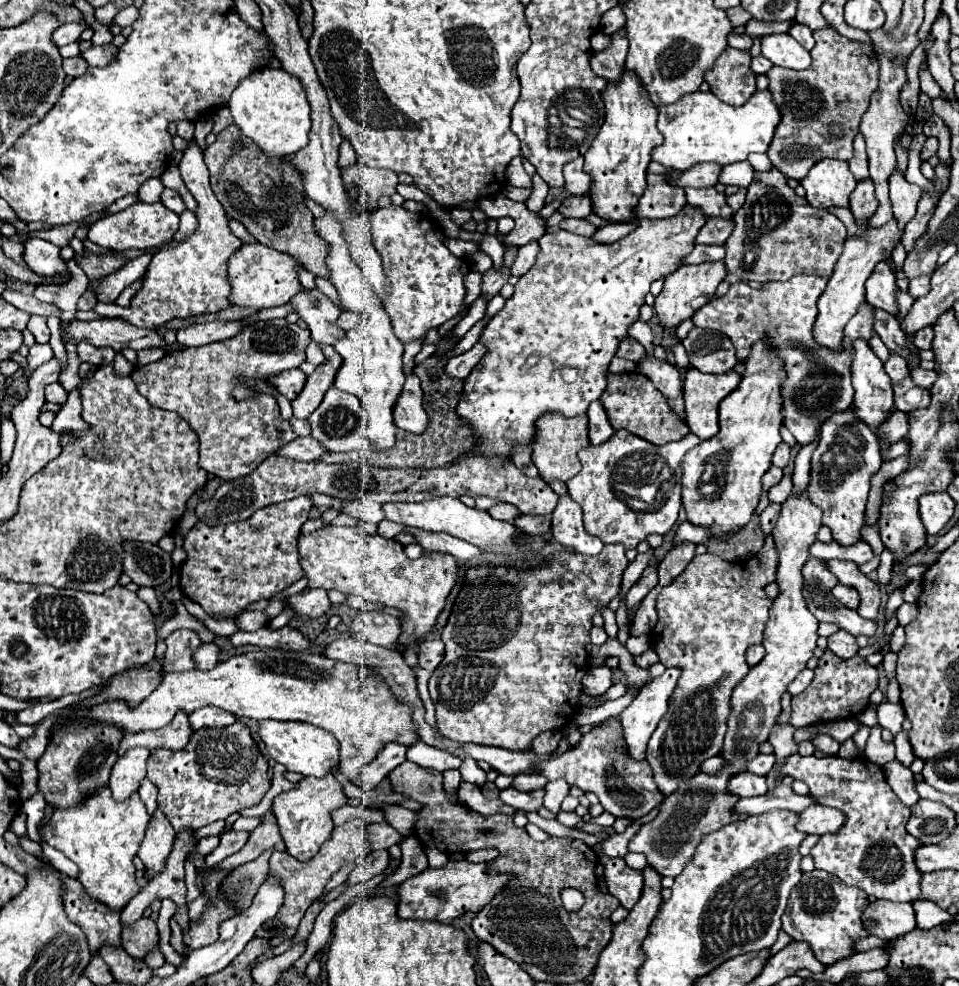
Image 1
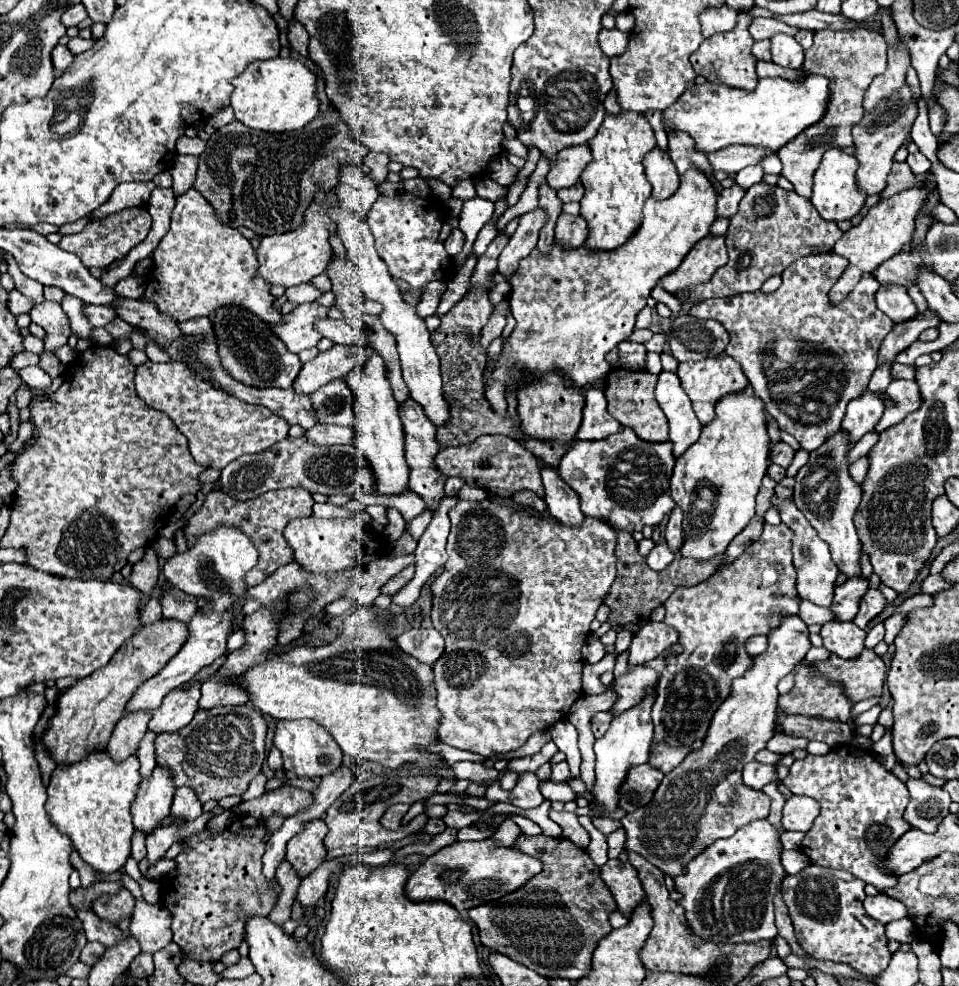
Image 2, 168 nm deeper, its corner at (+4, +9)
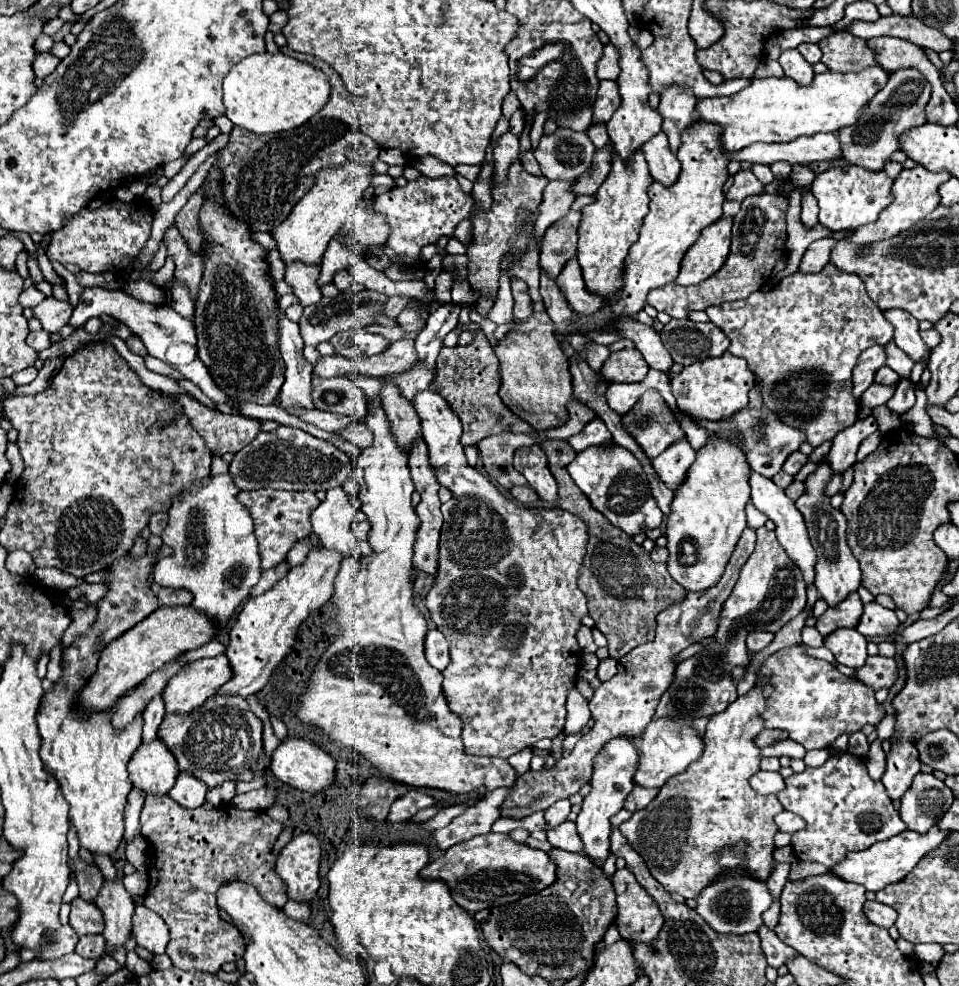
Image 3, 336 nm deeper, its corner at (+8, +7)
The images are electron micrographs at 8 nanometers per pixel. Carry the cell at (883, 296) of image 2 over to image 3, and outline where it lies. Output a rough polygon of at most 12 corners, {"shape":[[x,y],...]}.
{"shape":[[887,310],[893,342],[913,362],[927,362],[931,348],[919,336],[919,322],[905,310]]}

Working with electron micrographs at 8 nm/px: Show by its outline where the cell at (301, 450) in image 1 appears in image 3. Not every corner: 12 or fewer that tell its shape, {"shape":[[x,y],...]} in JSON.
{"shape":[[363,422],[347,426],[337,432],[341,438],[367,448],[373,434]]}

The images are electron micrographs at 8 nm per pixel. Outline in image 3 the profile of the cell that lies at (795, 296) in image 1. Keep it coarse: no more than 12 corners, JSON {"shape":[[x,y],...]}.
{"shape":[[833,264],[711,306],[813,448],[855,424],[893,326]]}

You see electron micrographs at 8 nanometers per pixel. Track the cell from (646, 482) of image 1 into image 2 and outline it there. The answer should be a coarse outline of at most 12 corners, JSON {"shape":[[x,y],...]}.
{"shape":[[575,440],[583,514],[639,532],[675,508],[671,440]]}

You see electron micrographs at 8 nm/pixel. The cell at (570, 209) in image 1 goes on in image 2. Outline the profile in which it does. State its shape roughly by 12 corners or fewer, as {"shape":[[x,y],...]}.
{"shape":[[577,182],[567,190],[559,190],[561,202],[579,202],[583,184]]}

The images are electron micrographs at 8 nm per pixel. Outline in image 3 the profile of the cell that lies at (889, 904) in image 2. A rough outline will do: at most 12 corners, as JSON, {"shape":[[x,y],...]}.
{"shape":[[865,902],[869,922],[891,928],[895,910],[881,902]]}

